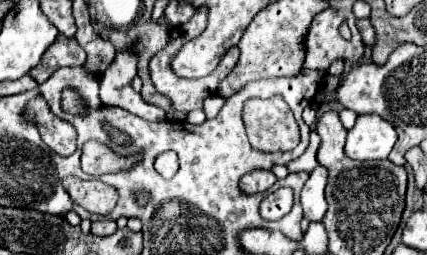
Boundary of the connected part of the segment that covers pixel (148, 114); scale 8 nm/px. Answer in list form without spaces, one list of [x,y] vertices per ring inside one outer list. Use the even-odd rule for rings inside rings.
[[[136,46],[116,50],[112,64],[104,70],[100,82],[100,98],[104,104],[120,106],[144,120],[158,122],[164,120],[164,110],[142,100],[138,92],[132,90],[132,80],[138,74],[138,52]]]

